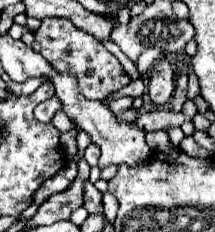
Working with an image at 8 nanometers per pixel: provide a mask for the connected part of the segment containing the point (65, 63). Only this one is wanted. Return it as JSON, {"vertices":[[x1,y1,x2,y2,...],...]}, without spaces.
{"vertices":[[63,17,41,21,41,27,35,31,33,49,37,49,49,61,49,65,53,65,57,73,67,73,75,77,81,93,87,99,103,99,131,81,115,55,111,55,95,37,89,37,89,33,77,29,73,21,65,21]]}

